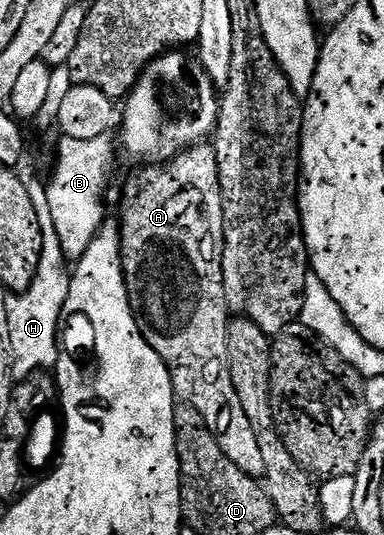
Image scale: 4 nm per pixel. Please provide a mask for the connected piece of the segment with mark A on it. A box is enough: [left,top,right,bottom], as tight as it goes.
[120,144,265,479]

